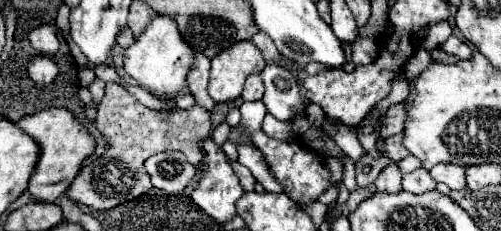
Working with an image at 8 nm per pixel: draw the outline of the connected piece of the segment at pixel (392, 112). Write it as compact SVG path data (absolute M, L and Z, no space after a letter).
M404 104L390 106L388 112L386 112L386 116L384 116L382 128L380 128L380 140L386 140L392 134L400 134L402 132L402 126L404 126L404 120L406 120Z

